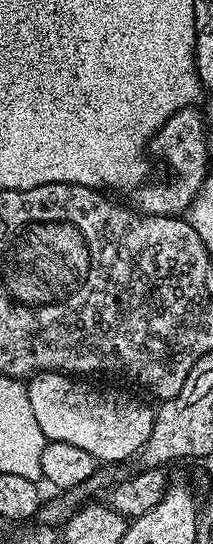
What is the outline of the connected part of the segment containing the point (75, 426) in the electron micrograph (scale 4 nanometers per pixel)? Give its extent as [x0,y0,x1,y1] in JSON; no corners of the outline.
[27,371,155,462]

